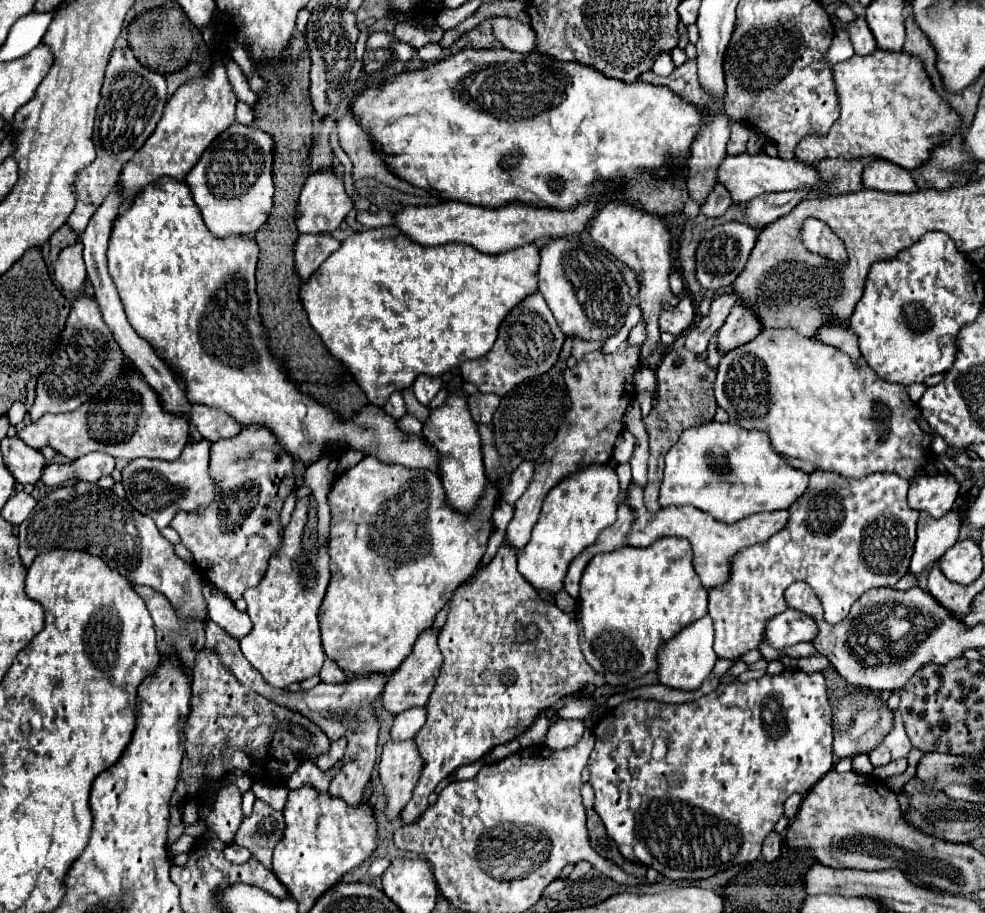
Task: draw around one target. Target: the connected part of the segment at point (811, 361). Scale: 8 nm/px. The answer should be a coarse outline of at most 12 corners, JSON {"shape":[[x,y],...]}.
{"shape":[[795,329],[721,355],[717,405],[779,455],[915,477],[903,385]]}

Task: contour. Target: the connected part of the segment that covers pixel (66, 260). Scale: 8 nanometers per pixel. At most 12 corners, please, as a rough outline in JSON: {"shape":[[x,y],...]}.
{"shape":[[83,245],[59,251],[55,283],[71,293],[83,289]]}

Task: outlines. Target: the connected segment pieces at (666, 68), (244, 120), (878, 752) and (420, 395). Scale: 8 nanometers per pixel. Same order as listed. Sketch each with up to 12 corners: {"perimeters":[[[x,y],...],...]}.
{"perimeters":[[[669,53],[659,55],[653,71],[657,75],[673,73],[673,65]],[[237,103],[235,117],[241,125],[253,123],[253,111],[247,103]],[[885,745],[869,753],[873,767],[887,765],[891,753]],[[419,375],[413,393],[427,405],[439,393],[441,379]]]}

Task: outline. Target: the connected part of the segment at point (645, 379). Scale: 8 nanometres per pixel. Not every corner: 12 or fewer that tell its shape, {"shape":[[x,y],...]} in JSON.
{"shape":[[639,367],[635,387],[655,393],[655,373]]}

